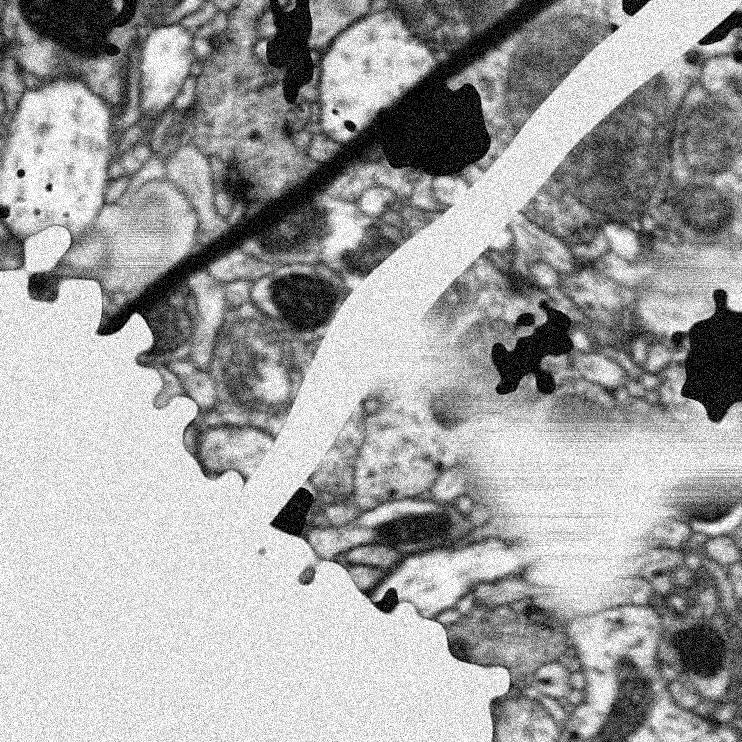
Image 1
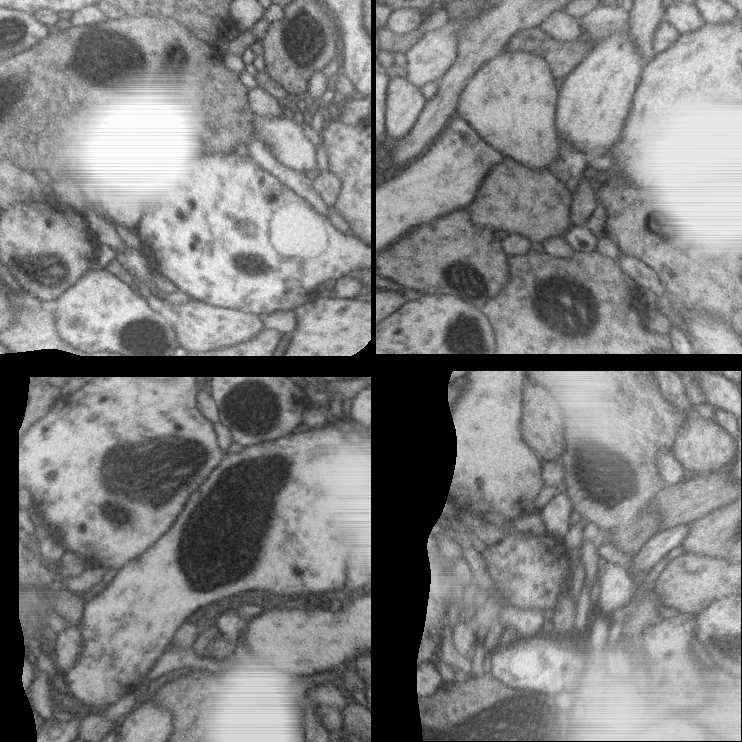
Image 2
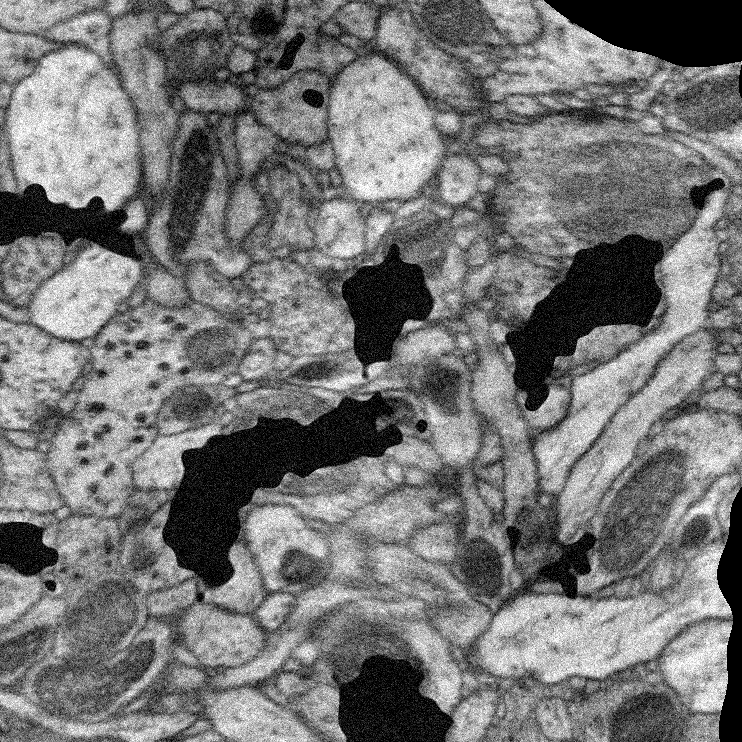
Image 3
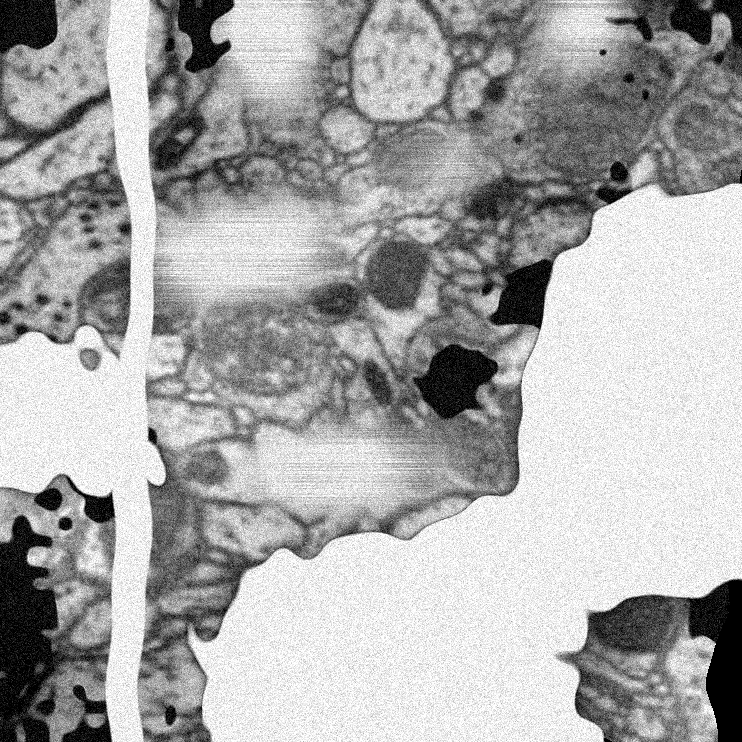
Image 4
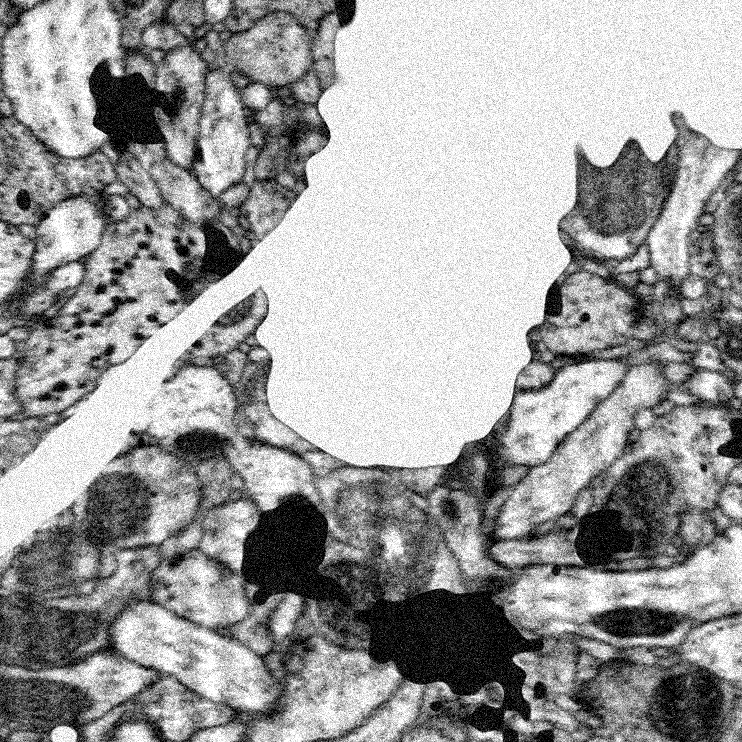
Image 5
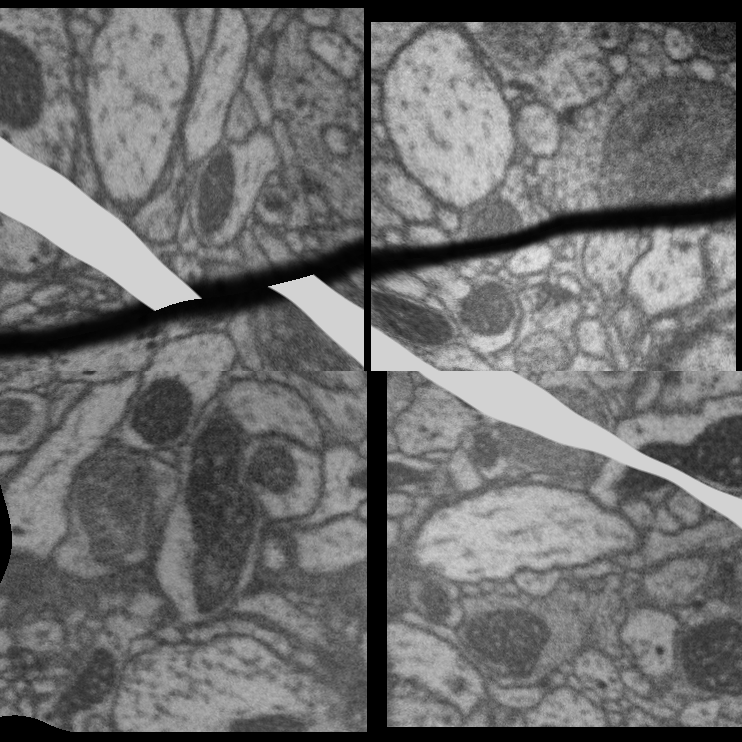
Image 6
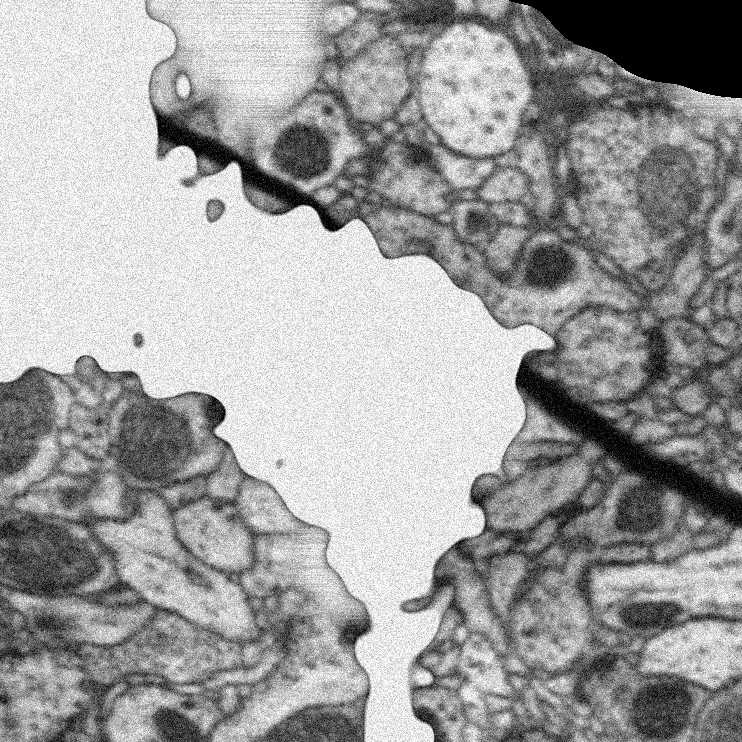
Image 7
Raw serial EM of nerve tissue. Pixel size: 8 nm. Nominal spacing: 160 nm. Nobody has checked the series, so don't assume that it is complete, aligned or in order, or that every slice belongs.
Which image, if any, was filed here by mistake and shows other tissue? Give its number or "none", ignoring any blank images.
2

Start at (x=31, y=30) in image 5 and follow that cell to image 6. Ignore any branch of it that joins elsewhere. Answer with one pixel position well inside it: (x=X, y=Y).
(x=142, y=71)

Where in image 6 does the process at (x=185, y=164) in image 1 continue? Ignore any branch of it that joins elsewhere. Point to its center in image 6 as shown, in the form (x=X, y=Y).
(x=241, y=121)

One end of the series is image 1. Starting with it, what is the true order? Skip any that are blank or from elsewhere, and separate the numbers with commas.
1, 6, 4, 3, 5, 7

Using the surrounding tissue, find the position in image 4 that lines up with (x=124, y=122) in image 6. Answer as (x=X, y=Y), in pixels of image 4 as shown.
(x=27, y=99)

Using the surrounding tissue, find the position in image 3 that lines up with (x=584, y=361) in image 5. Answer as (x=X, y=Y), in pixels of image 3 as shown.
(x=599, y=372)

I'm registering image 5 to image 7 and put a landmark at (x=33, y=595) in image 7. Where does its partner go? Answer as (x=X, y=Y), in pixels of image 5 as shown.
(x=12, y=674)

